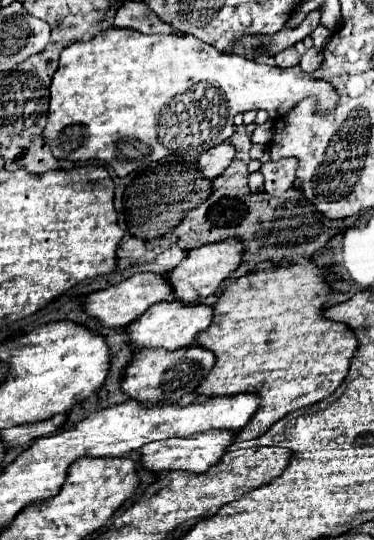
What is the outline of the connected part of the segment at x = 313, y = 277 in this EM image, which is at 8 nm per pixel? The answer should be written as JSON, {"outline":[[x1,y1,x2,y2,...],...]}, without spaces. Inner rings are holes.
{"outline":[[307,263,243,275,233,281,213,305,213,321,203,333,195,337,195,345,213,351,215,365,197,387,197,393,205,397,257,393,261,397,255,415,241,431,237,431,235,441,255,439,263,435,287,413,313,405,315,401,321,401,331,395,345,379,349,371,349,361,357,349,357,337,343,323,333,323,331,319,323,317,323,303,327,301,327,297,327,285,319,277,317,265]]}

